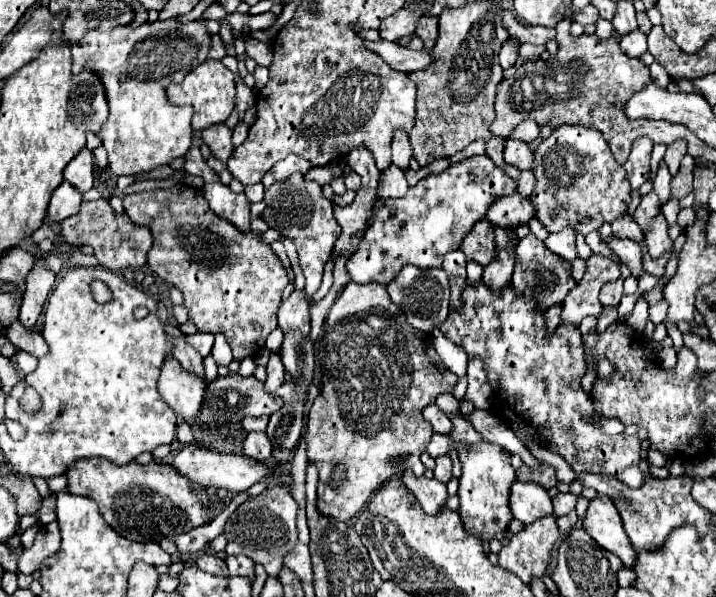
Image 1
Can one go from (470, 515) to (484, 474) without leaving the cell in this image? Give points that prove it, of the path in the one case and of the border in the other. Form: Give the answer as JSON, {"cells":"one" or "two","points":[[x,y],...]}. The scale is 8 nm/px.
{"cells":"one","points":[[480,493]]}

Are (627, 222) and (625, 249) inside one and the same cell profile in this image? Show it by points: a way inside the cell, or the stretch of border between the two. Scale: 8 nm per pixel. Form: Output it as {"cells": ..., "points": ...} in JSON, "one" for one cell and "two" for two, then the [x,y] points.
{"cells":"two","points":[[612,235],[615,235],[617,238],[634,240],[635,242],[640,243]]}

